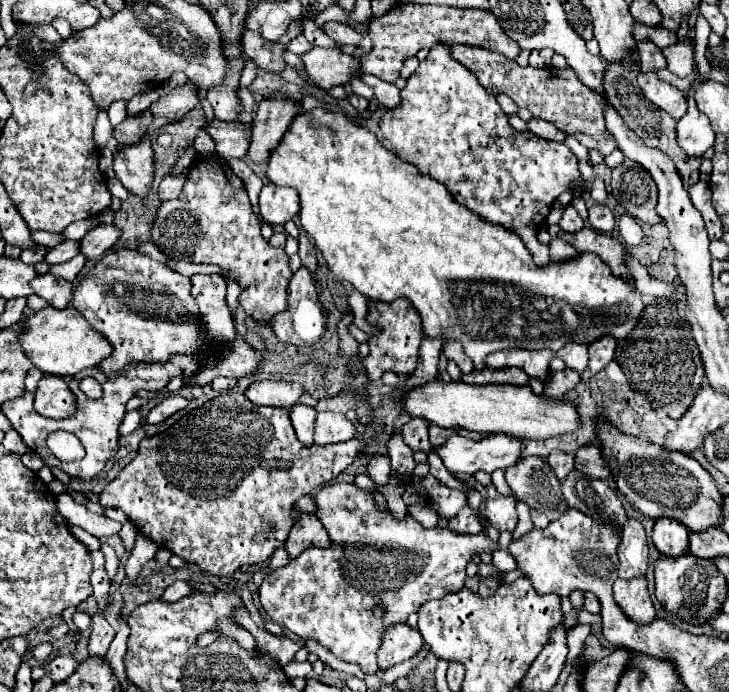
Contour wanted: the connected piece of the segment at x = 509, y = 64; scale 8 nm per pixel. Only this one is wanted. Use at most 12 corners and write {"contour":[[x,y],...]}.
{"contour":[[451,47],[487,93],[565,133],[607,139],[605,99],[571,67],[533,69]]}

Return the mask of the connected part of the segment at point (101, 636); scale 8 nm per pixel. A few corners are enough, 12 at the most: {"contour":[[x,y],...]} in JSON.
{"contour":[[99,603],[89,639],[89,655],[105,657],[115,629],[101,615],[107,609]]}

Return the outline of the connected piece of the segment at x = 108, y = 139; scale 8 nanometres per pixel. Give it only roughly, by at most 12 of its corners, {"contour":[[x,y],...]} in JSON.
{"contour":[[100,110],[93,139],[101,148],[112,142],[112,126],[107,112]]}

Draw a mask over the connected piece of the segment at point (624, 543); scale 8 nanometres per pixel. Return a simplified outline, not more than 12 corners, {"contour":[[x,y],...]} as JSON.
{"contour":[[629,519],[619,543],[619,579],[647,571],[647,537]]}

